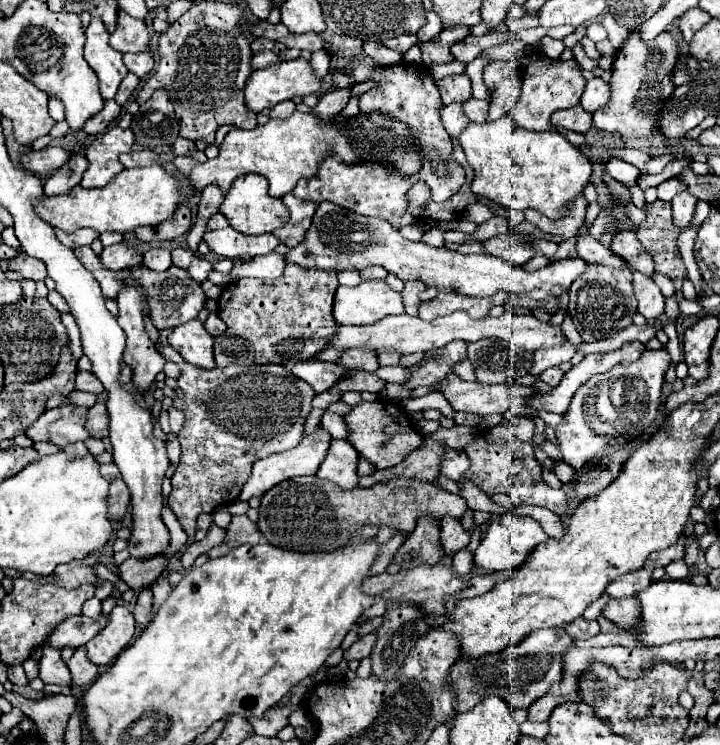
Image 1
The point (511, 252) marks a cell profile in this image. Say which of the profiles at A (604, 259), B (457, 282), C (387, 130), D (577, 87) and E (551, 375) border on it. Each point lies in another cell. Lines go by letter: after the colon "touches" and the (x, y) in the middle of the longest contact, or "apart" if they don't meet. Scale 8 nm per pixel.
A: apart
B: touches (504, 259)
C: apart
D: apart
E: apart

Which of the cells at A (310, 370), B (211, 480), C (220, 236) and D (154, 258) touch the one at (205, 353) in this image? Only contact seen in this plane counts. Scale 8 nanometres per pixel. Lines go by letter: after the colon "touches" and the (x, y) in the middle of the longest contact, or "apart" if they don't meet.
A: apart
B: touches (188, 361)
C: apart
D: apart

